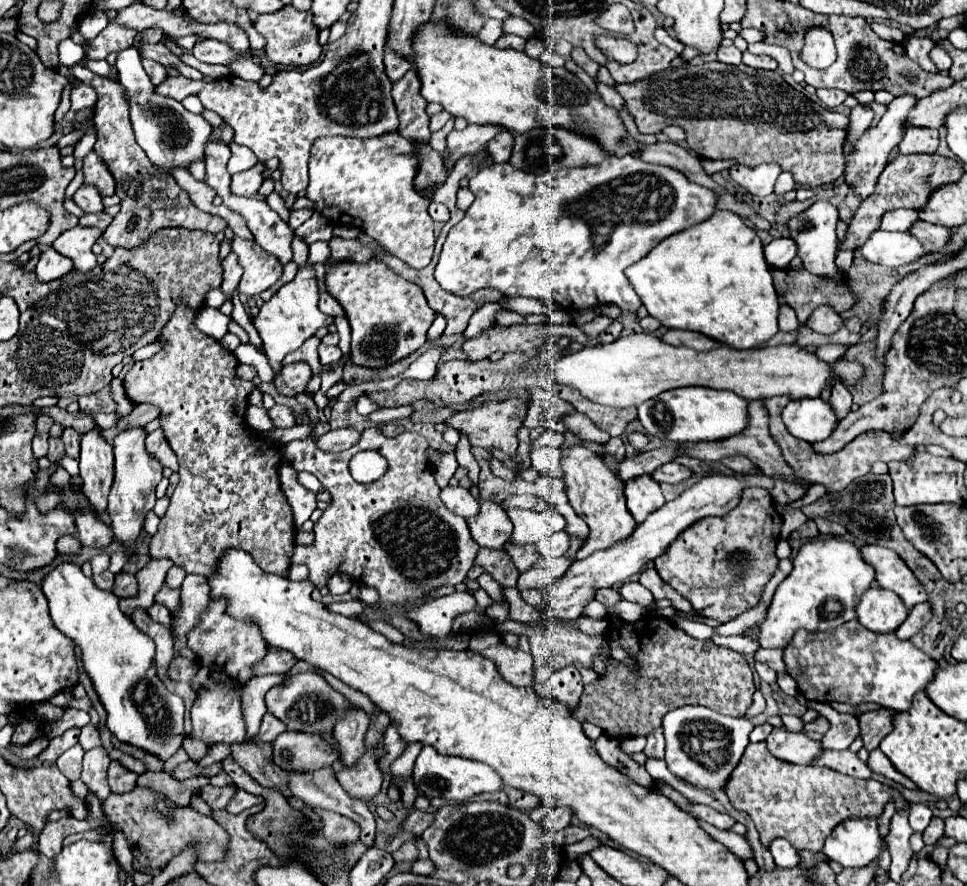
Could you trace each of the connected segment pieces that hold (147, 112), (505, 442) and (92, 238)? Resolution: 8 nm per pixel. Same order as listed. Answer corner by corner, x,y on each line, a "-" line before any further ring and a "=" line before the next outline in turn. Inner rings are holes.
135,47
123,49
117,55
117,71
119,71
119,81
123,83
123,87
129,93
129,105
131,105
131,125
137,137
137,143
143,147
143,151
147,153
149,161
163,169
163,171
173,171
179,165
183,167
191,167
195,161
203,161
205,159
205,145
209,143
209,137
213,133
213,125
209,121
205,121
201,115
195,115
191,111
187,111
177,99
171,97
163,97
155,91
155,85
151,83
149,75
145,73
143,65
141,65
141,55
-
167,111
173,111
175,125
181,131
181,137
173,135
173,127
167,121
=
509,399
503,403
485,403
473,411
459,411
451,419
447,419
447,425
465,431
469,435
471,445
489,447
489,449
499,447
513,459
517,455
517,429
521,427
525,415
527,415
525,403
521,403
519,399
=
77,225
65,231
59,239
55,239
53,249
73,261
73,271
91,271
93,267
97,267
97,259
91,247
95,245
99,235
101,231
95,227

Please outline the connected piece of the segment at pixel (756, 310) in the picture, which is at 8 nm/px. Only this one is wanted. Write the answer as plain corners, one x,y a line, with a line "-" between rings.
717,209
711,219
705,219
703,223
697,223
679,235
663,239
663,243
651,249
641,261
627,267
625,275
629,277
649,315
667,329
699,331
735,349
751,349
761,345
779,331
779,299
773,287
771,269
763,257
761,239
749,225
745,225
743,219
739,219
739,215
731,215
731,211

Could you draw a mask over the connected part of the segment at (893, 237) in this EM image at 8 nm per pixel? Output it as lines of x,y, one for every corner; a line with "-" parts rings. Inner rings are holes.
873,231
869,239
859,247
859,253
871,261
885,267
899,267
905,263
915,261
925,253
921,243
909,233
887,233
887,231

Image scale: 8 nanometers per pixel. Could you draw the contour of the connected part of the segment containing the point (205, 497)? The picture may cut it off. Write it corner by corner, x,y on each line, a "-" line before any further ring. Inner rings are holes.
179,307
161,333
161,337
167,337
165,349
151,359
133,363
123,379
125,393
133,403
153,403
161,407
161,411
169,413
161,421
161,427
179,459
181,481
171,497
165,515
161,517
157,533
151,537
149,555
151,559
171,559
187,573
207,577
211,575
211,571
215,571
219,555
225,549
235,547
247,551
263,571
287,575
287,557
293,553
295,545
295,525
291,507
279,483
279,447
269,447
277,443
249,437
243,415
247,409
247,395
251,393
251,389
255,389
255,383
235,377
235,355
223,349
219,341
195,329
195,315
197,311

